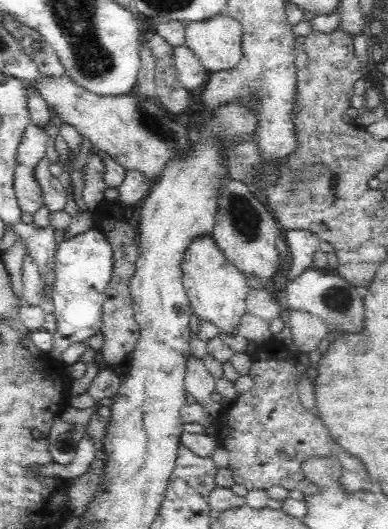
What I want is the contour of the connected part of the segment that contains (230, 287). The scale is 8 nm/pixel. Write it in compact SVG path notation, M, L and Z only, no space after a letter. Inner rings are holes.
M211 237L192 242L184 254L182 272L183 289L196 320L202 324L212 324L222 339L234 336L247 312L246 298L249 288L246 285L247 280L224 260Z

